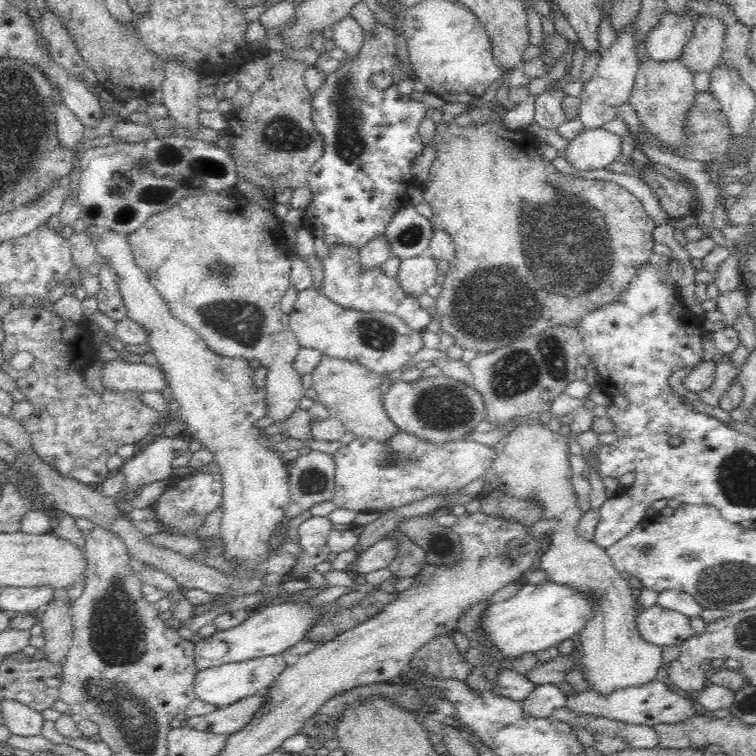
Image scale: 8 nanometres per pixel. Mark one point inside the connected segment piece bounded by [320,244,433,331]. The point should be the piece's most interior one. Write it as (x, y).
(345, 282)

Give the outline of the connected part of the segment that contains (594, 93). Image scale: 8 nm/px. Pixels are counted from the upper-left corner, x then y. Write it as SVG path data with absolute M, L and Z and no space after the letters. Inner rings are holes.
M628 24L616 40L610 44L610 48L601 50L602 57L591 79L583 86L579 100L581 101L578 112L579 120L586 129L600 128L605 123L619 117L618 108L629 101L630 91L633 87L635 74L639 62L636 49L635 24Z

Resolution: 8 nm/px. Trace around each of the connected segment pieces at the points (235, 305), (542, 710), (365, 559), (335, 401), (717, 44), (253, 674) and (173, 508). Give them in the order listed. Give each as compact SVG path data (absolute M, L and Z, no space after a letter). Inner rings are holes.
M198 195L180 199L166 210L150 216L142 228L127 236L138 268L146 273L149 283L167 304L174 318L195 330L211 351L222 356L244 357L260 360L267 368L264 381L268 416L274 423L286 420L299 407L302 396L301 376L295 371L294 359L301 347L289 325L289 315L281 310L280 304L288 286L291 286L291 254L288 238L283 234L285 227L272 209L254 204L236 204L234 216L198 216L208 212L210 200L200 200Z
M554 683L536 685L536 688L520 701L520 707L530 716L550 717L554 710L564 708L564 692Z
M390 537L384 538L374 546L370 546L366 552L362 552L362 556L354 561L351 570L356 576L366 576L376 570L382 570L392 562L396 551L397 540Z
M322 355L321 361L311 372L316 402L323 404L330 417L339 420L347 432L352 432L355 438L377 441L385 444L392 439L399 428L390 419L380 391L383 375L372 372L362 364L349 360L340 360Z
M697 14L692 39L682 52L679 61L692 73L711 72L720 62L727 27L718 19Z
M277 654L242 662L230 662L230 664L222 664L222 666L208 668L208 670L204 669L202 672L197 672L194 678L195 698L217 708L234 704L238 700L252 696L255 692L266 689L280 676L286 666L284 657Z
M196 474L172 481L166 493L152 506L156 512L157 518L161 521L166 534L171 535L188 535L194 533L207 518L211 512L220 508L222 505L223 487L222 478L217 474Z

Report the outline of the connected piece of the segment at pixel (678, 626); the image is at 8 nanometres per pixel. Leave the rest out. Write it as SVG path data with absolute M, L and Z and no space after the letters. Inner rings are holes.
M658 604L642 608L637 614L636 624L640 636L659 647L679 647L693 630L687 616Z

